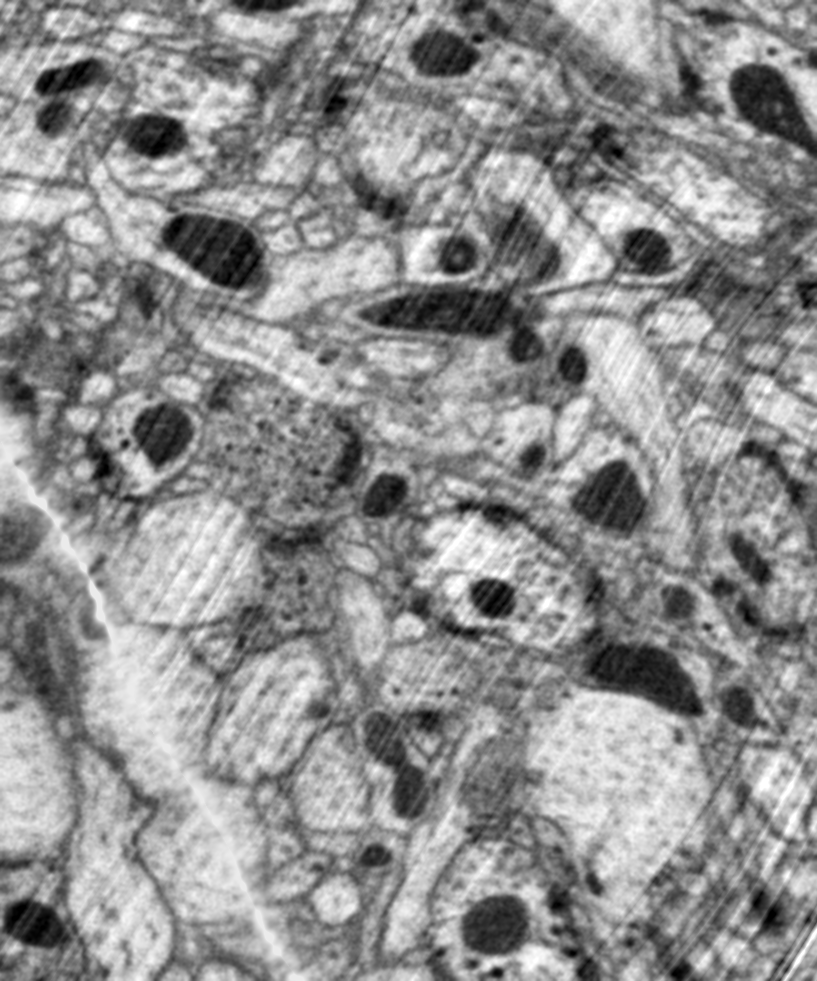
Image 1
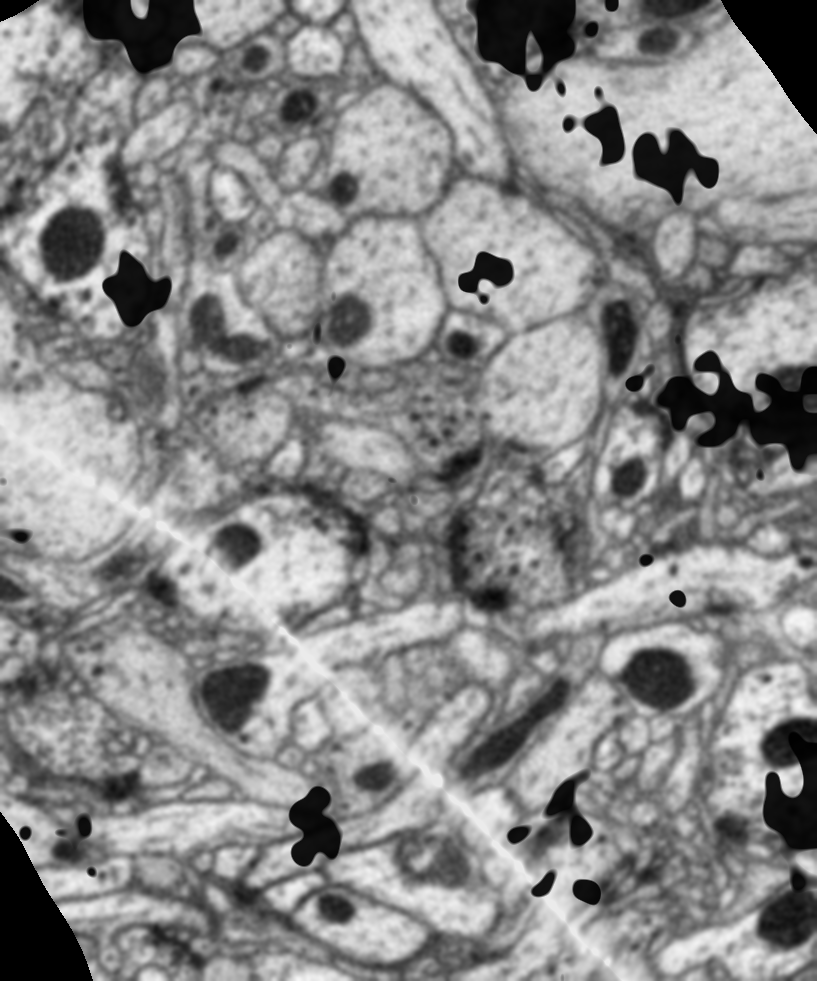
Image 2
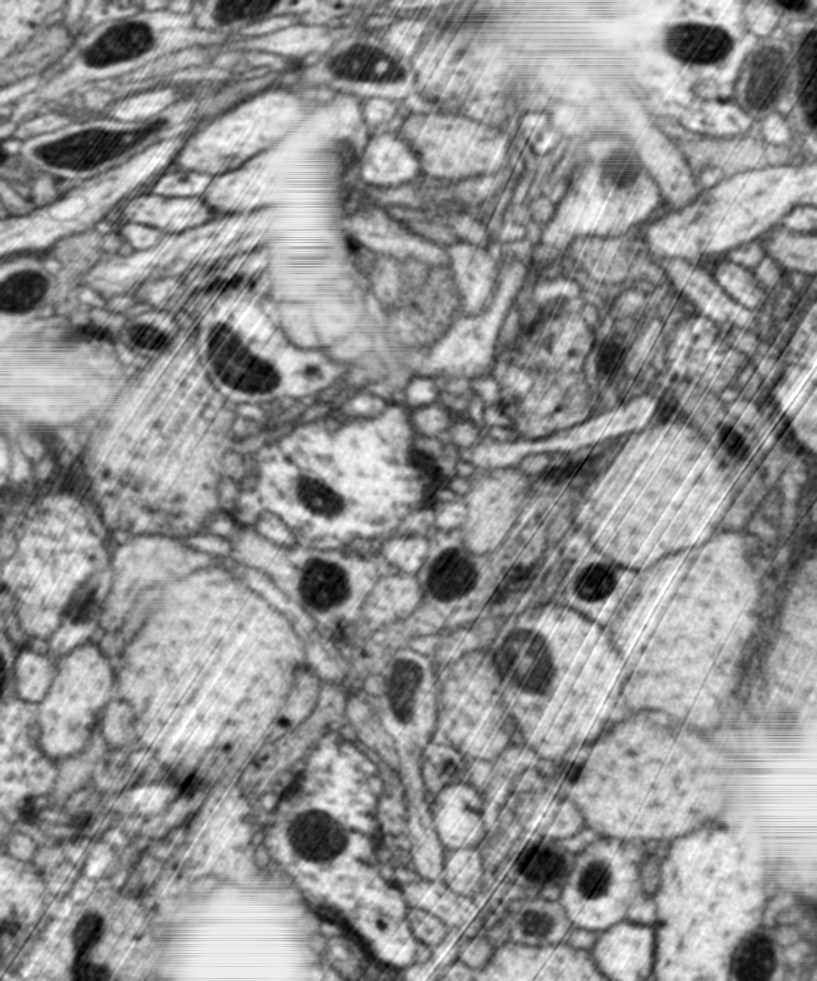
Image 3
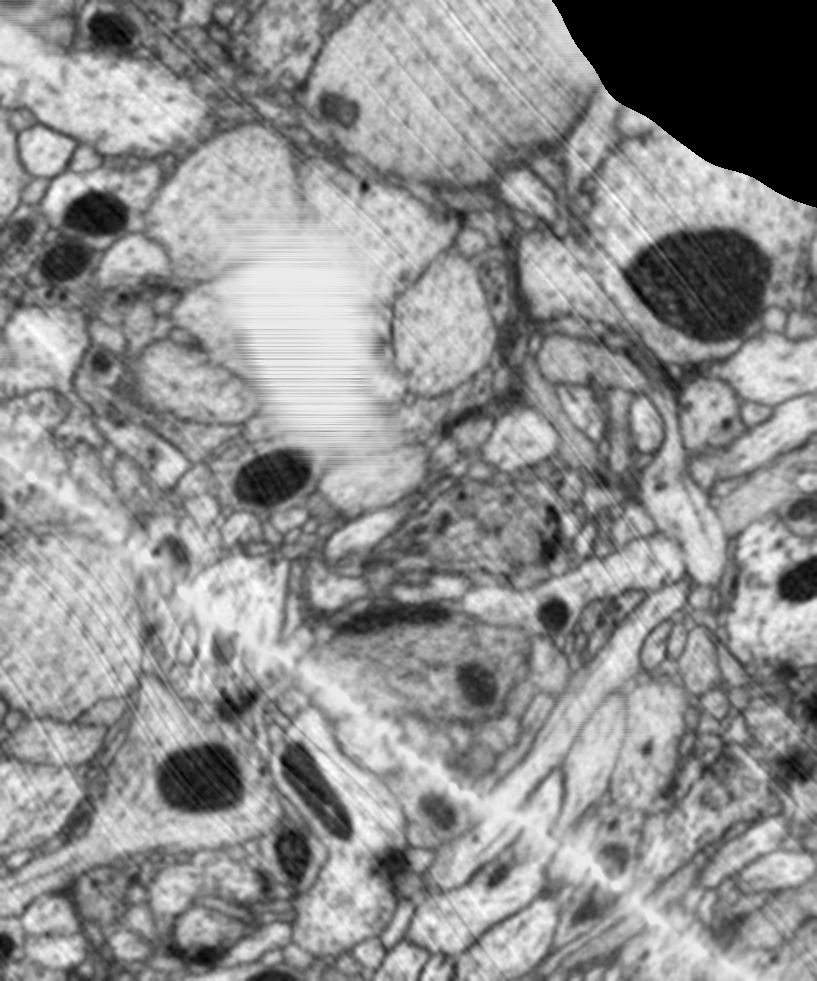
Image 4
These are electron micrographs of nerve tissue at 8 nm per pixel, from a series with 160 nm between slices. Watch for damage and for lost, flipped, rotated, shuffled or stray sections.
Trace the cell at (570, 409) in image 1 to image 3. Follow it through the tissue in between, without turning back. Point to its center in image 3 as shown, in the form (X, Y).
(294, 320)

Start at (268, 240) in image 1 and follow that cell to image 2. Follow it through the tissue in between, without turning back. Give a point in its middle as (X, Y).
(633, 735)

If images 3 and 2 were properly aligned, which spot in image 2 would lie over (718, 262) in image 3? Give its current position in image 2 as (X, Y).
(683, 542)

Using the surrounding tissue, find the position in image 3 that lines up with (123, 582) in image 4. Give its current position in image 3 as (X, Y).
(277, 637)

